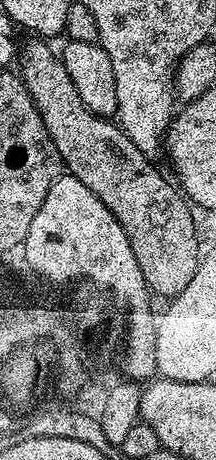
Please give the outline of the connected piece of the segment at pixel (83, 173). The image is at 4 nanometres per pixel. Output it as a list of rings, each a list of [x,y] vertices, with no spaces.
[[[34,39],[30,44],[25,44],[23,51],[20,55],[20,63],[22,59],[22,71],[20,70],[20,78],[25,87],[29,91],[29,95],[33,99],[33,103],[37,106],[37,111],[41,115],[41,119],[44,121],[45,128],[48,129],[49,136],[52,137],[53,144],[56,145],[57,152],[60,153],[60,157],[63,162],[63,166],[67,169],[69,174],[76,176],[80,181],[87,185],[88,189],[92,189],[96,197],[100,201],[104,202],[104,205],[108,205],[108,209],[113,213],[113,216],[120,221],[121,228],[128,234],[129,244],[132,245],[132,251],[136,255],[137,264],[140,265],[140,271],[144,275],[147,287],[149,287],[155,294],[166,295],[166,297],[173,297],[179,294],[188,283],[190,283],[192,277],[195,275],[195,271],[198,269],[198,262],[200,258],[200,250],[198,251],[198,239],[196,237],[196,227],[194,225],[194,219],[192,217],[193,210],[189,205],[189,202],[185,199],[185,196],[179,191],[179,188],[171,181],[171,183],[156,169],[153,164],[154,161],[144,152],[132,144],[132,141],[126,135],[126,132],[122,130],[121,126],[118,126],[113,120],[109,118],[101,117],[89,110],[87,105],[79,97],[79,93],[71,79],[71,75],[68,74],[65,65],[61,58],[44,43],[43,40]]]

